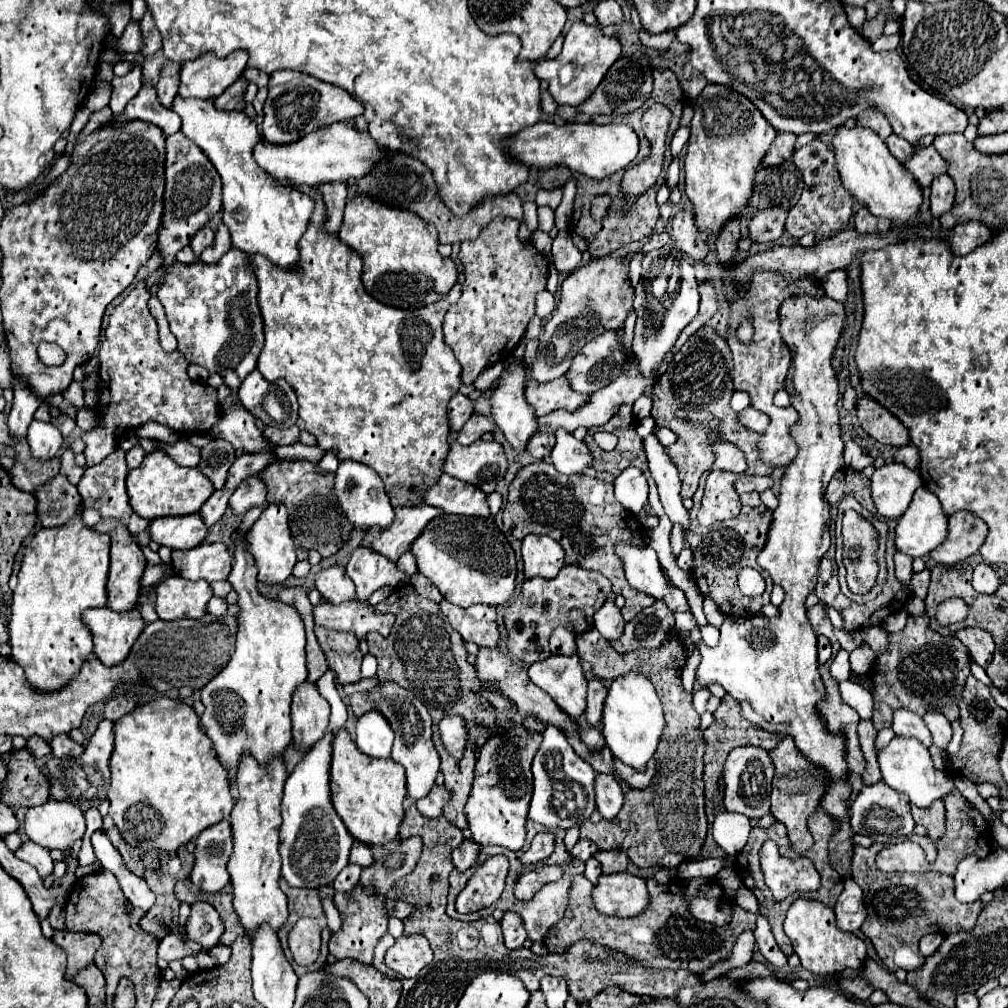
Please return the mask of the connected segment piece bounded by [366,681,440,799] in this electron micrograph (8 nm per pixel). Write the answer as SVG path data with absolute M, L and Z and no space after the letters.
M384 681L376 683L370 691L368 697L370 701L376 703L374 711L382 713L386 721L390 723L394 731L394 747L392 747L392 759L400 763L406 769L406 785L408 785L408 795L412 799L422 799L434 785L434 779L440 771L440 757L434 749L432 743L432 717L426 709L426 705L410 691L400 687L396 681Z

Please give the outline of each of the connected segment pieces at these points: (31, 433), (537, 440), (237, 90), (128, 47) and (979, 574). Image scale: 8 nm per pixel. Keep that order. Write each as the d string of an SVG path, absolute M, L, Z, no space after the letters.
M32 421L28 427L28 443L32 449L32 455L36 459L50 459L56 457L62 447L62 433L52 425L44 421Z
M540 431L540 433L534 435L534 439L530 439L526 451L532 457L536 457L536 459L544 459L544 457L550 455L552 447L554 447L554 435L552 433L546 433L546 431Z
M242 77L242 79L238 79L238 83L234 83L234 85L230 85L214 103L216 103L216 107L218 109L228 109L228 111L232 111L232 109L236 109L236 111L242 111L244 109L244 91L246 91L246 87L248 87L248 79L246 77Z
M132 23L126 26L124 33L118 39L117 50L119 52L136 53L143 45L143 38L139 23Z
M980 563L976 569L974 569L974 579L972 579L972 587L978 591L978 593L984 593L984 595L994 595L996 589L1000 585L1000 579L998 575L994 573L994 569L986 563Z

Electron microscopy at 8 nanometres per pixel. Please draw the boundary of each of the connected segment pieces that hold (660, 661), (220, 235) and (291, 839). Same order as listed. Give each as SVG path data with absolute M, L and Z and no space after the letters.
M590 629L578 639L578 657L592 665L598 679L614 679L622 673L636 671L646 675L658 691L664 707L666 727L652 759L656 759L656 775L646 789L628 791L620 813L608 821L598 811L580 825L580 837L592 839L598 849L622 849L636 867L668 867L674 869L682 861L698 855L706 837L706 813L704 813L704 781L702 781L702 755L704 737L700 731L700 715L692 707L692 695L682 687L682 669L686 663L686 649L682 641L668 635L658 649L636 649L630 653L618 653L596 631Z
M220 223L216 227L216 239L214 239L214 243L200 255L200 259L204 263L216 263L230 247L232 247L232 243L230 243L230 231L228 231L228 227L224 223Z
M326 731L302 761L294 767L284 785L282 827L280 827L280 857L282 877L290 887L322 887L332 885L336 875L348 865L348 855L354 837L338 817L330 799L330 759L332 731Z

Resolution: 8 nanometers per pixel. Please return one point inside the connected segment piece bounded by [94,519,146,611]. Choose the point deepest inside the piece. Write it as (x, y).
(126, 560)

